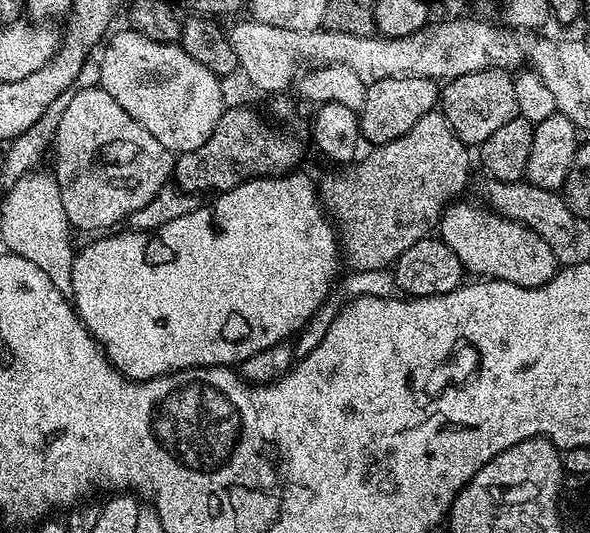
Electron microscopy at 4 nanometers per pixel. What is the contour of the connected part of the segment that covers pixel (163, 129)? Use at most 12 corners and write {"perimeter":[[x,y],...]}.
{"perimeter":[[114,32],[98,84],[175,155],[226,110],[180,44]]}

